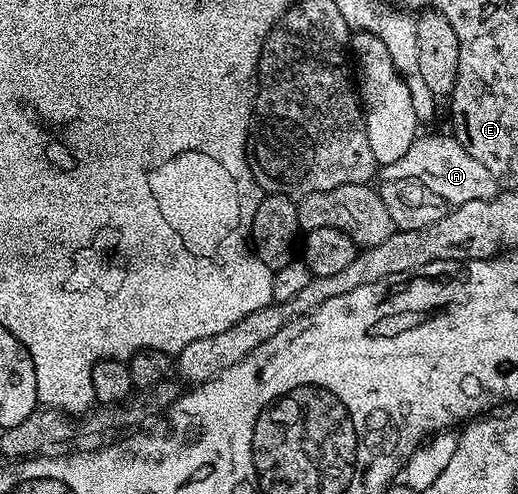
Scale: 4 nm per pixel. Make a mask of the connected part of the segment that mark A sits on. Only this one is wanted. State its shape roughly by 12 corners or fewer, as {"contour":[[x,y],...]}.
{"contour":[[416,137],[379,167],[452,206],[495,198],[496,178],[455,137]]}

